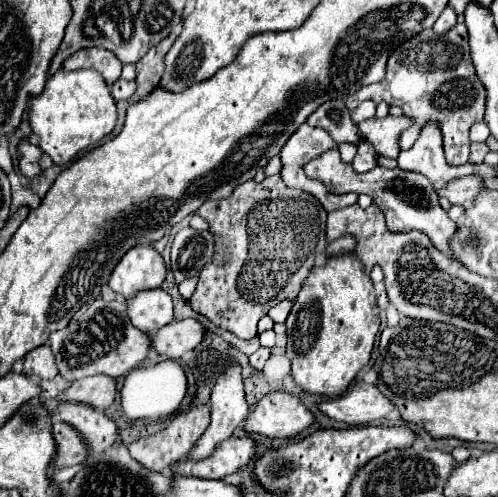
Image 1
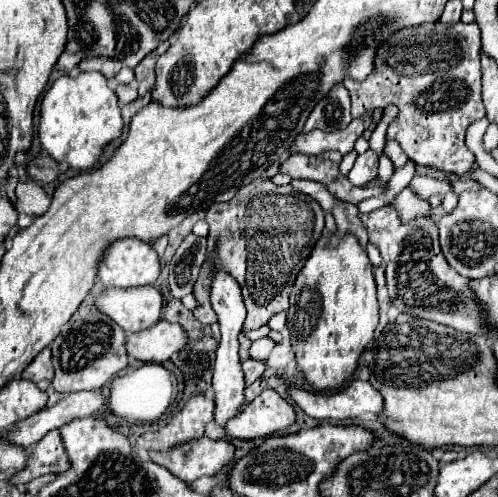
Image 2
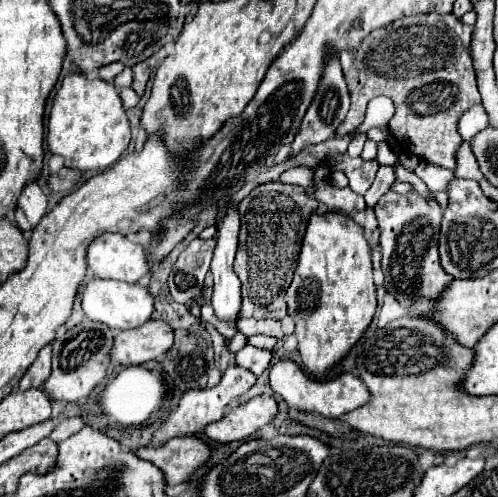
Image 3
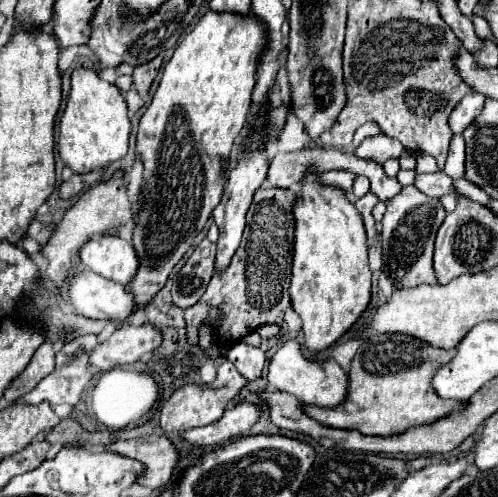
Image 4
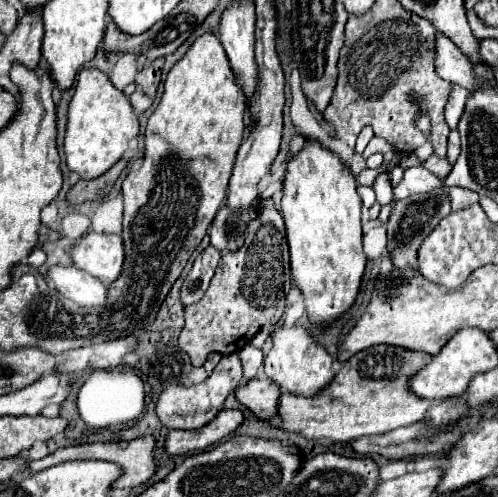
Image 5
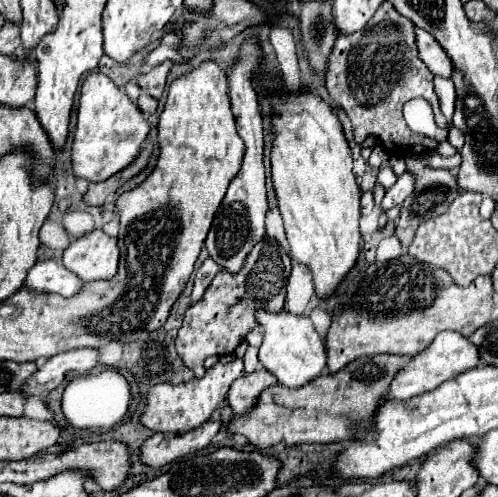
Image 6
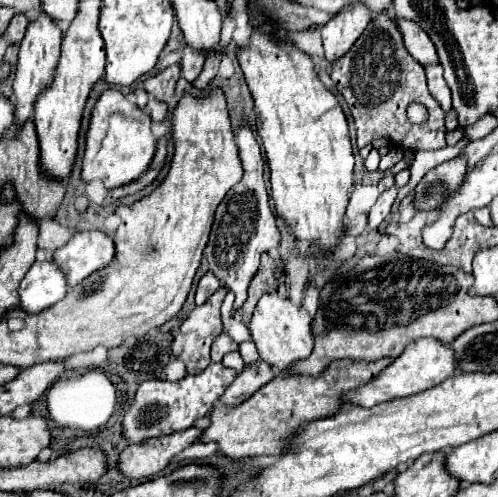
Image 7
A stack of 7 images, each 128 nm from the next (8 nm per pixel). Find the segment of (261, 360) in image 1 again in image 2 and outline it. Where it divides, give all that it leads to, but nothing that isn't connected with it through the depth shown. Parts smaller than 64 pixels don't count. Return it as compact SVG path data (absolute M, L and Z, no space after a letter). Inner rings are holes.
M248 358L248 360L242 362L242 368L244 368L244 372L246 372L246 374L244 374L244 376L246 376L246 382L252 384L254 380L258 380L258 378L262 376L266 364L260 364L260 360L252 360L252 358Z

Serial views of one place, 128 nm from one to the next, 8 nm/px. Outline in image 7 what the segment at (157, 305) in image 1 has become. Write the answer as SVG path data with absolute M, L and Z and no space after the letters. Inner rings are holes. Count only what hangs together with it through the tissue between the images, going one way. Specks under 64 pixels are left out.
M34 262L20 282L20 306L26 312L40 312L66 296L64 272L54 262Z

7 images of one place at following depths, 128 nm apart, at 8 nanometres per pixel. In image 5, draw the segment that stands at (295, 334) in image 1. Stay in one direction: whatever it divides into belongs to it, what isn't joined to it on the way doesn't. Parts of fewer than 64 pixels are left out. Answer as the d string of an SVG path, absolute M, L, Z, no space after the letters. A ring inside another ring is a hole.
M308 140L306 146L286 164L280 212L286 222L292 278L296 288L304 296L304 306L310 324L330 326L356 302L366 270L366 256L362 252L362 200L356 192L354 176L342 172L342 162L326 146L322 146L318 140Z

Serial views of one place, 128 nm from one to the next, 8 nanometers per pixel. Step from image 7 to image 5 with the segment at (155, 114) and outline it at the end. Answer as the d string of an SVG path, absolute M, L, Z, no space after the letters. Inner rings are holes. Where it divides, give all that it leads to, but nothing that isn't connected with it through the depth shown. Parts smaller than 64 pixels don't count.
M136 90L136 92L130 96L130 104L132 104L134 112L140 114L140 112L144 112L144 110L148 110L148 108L152 106L152 98L148 98L148 96L144 96L144 94L140 94L140 92Z

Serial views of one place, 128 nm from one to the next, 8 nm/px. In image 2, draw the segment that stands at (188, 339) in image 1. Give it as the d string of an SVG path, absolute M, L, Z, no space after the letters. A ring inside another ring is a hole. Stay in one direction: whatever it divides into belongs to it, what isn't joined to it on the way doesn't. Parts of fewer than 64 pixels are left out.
M160 320L152 328L130 334L126 338L128 354L140 362L166 362L188 342L188 334L180 324Z

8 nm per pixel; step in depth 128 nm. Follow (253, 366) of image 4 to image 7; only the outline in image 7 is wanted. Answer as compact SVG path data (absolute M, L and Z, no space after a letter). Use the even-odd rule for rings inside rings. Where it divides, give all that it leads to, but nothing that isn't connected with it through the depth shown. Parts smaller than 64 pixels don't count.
M242 342L240 344L240 356L244 358L244 362L246 362L246 366L248 364L254 364L260 356L258 356L258 350L256 350L256 346L252 344L252 342Z

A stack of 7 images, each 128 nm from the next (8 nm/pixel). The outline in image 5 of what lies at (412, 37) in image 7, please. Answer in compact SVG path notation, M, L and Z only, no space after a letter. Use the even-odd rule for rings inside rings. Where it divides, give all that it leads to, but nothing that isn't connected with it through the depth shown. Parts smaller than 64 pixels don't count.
M444 34L436 36L436 72L444 80L468 90L474 90L480 84L480 80L476 80L476 66L468 56L462 56L460 48L456 48Z

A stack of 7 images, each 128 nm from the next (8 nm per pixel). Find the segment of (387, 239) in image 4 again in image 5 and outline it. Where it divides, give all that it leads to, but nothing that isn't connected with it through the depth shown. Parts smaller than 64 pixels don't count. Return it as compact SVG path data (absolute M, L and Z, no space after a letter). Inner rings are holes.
M446 190L428 192L428 194L412 194L412 196L404 198L404 200L396 200L394 206L392 206L392 214L388 218L388 224L386 224L386 230L388 230L388 254L392 258L394 268L398 268L398 270L412 268L414 272L418 272L416 250L420 248L420 244L424 242L428 232L432 232L432 228L436 228L436 224L448 214L450 214L450 200L448 200Z

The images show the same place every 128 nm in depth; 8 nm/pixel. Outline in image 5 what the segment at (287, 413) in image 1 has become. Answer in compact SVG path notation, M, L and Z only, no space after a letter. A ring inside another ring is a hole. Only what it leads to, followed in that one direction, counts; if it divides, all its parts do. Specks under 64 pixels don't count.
M222 410L210 424L198 430L170 430L166 440L168 454L186 454L194 450L206 450L228 436L234 434L234 430L244 422L242 410Z

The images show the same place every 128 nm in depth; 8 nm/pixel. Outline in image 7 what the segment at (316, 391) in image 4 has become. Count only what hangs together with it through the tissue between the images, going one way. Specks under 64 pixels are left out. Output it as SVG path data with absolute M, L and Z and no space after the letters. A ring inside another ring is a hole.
M264 294L258 300L250 320L250 334L260 358L268 362L278 376L288 376L292 364L308 358L314 348L310 314L302 306L294 306L288 298L280 298L278 294Z

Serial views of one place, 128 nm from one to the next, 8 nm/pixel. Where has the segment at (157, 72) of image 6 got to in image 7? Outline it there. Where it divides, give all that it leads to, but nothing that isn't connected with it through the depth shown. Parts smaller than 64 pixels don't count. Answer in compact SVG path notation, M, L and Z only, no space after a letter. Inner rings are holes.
M172 64L172 66L168 66L166 70L158 72L156 76L150 76L150 78L144 82L144 90L146 90L152 98L156 98L156 100L170 102L178 78L180 78L180 64Z

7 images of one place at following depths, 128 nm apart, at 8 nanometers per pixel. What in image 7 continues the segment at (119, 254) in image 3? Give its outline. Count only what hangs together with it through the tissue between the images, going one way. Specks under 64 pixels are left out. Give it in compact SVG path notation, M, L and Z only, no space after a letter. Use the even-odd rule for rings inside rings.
M102 230L76 232L66 246L56 250L54 262L64 270L68 286L80 284L92 272L106 268L116 256L112 238Z

